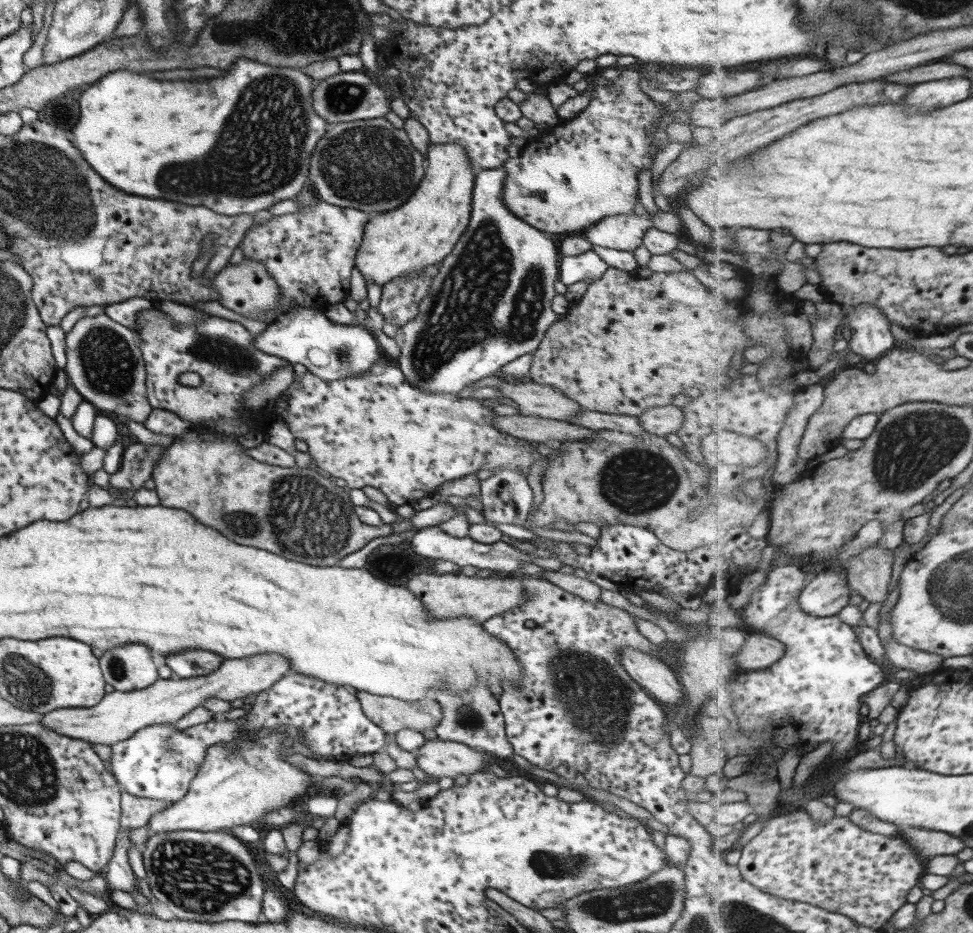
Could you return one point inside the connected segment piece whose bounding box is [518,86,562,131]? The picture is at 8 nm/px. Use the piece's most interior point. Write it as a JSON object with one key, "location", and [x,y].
{"location":[538,108]}

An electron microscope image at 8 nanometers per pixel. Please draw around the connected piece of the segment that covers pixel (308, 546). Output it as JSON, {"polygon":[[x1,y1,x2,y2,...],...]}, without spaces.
{"polygon":[[178,437,175,439,176,442,167,447,163,457,155,462,151,476,156,484,155,491,161,499,160,505,190,513,196,520,216,528,236,544,267,550,310,566,325,567,339,564,342,558,364,548,375,538,392,537,391,523,382,523,380,526,363,523,355,513,349,490,315,467,281,467,258,462,247,454,238,442,227,438,219,438,214,442,186,442,178,440]]}

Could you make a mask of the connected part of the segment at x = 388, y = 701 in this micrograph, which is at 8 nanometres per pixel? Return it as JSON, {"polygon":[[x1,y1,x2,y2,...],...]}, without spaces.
{"polygon":[[356,690,355,694,361,702,364,715,388,734,396,734,403,728,422,733,426,729,435,728,442,721,440,703,431,697,406,702,361,690]]}

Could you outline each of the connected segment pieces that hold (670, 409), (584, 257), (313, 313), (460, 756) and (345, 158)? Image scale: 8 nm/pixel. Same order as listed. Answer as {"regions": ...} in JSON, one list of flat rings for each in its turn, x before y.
{"regions":[[[675,405,649,408,638,416,648,434,672,439,682,428,684,417,683,410]],[[592,249,578,256,566,256,565,254,561,254,559,280,566,286,583,280,588,280,589,283,591,283,597,278,600,278,608,268,608,264]],[[315,308,290,309,268,323,268,329,255,336,259,351,271,354,293,364,303,364,314,377,326,382,341,378,358,377,370,372,383,352,376,337,360,324,333,323,324,312]],[[440,738,427,740,414,754,417,766,437,780,444,776,454,779,459,774,476,774,487,770,491,760,498,761,490,753]],[[386,117,329,124,326,135,322,136,312,154,309,182,312,182,312,191,322,202,365,213,388,212,404,204,423,179,426,161,420,153,408,138,408,134,403,129,396,130]]]}

